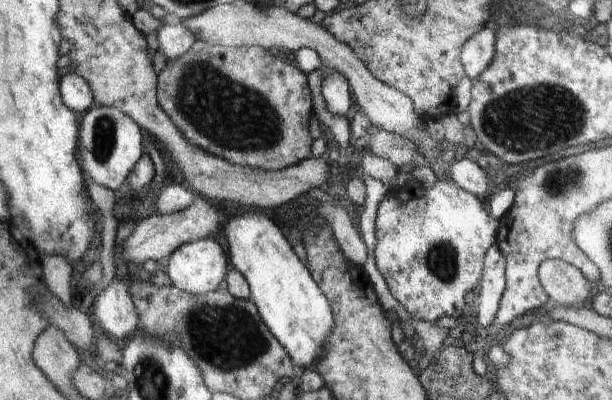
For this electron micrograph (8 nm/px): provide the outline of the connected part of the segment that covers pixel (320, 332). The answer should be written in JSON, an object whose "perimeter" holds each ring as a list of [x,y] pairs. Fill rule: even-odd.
{"perimeter":[[[242,212],[242,214],[230,215],[224,224],[223,233],[228,240],[229,263],[246,278],[250,288],[249,300],[256,305],[266,327],[290,354],[294,366],[298,365],[303,370],[316,368],[316,362],[318,362],[318,358],[322,358],[322,350],[326,350],[325,343],[336,322],[334,322],[334,314],[332,314],[328,299],[320,290],[318,283],[314,282],[306,265],[294,252],[293,246],[282,235],[278,225],[260,212]]]}

